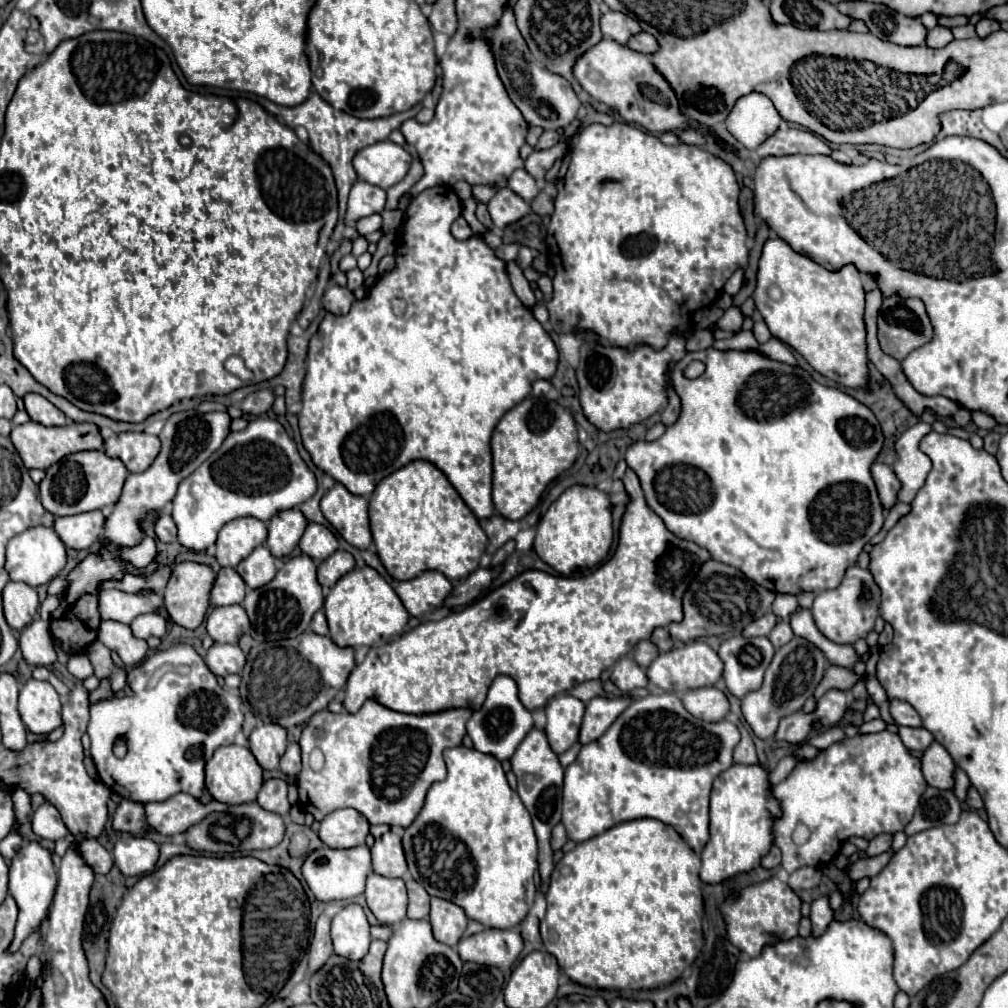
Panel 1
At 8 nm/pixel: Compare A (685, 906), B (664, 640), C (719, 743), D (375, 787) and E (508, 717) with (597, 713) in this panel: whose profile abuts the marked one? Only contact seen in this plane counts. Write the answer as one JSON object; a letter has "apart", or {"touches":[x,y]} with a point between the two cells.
{"A":"apart","B":"apart","C":{"touches":[611,724]},"D":"apart","E":"apart"}

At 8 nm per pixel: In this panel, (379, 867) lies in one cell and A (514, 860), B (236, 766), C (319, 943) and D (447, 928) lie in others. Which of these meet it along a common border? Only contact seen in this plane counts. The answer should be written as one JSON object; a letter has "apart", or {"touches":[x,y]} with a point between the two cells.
{"A":{"touches":[403,852]},"B":"apart","C":"apart","D":"apart"}

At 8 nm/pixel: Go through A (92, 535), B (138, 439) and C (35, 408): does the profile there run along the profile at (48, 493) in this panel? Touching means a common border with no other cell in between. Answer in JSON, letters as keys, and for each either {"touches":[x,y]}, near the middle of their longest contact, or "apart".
{"A":{"touches":[78,513]},"B":{"touches":[118,458]},"C":"apart"}

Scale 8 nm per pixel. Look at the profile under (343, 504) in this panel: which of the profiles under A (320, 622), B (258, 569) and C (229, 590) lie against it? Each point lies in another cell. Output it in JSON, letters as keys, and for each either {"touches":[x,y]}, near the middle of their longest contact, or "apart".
{"A":"apart","B":"apart","C":"apart"}

